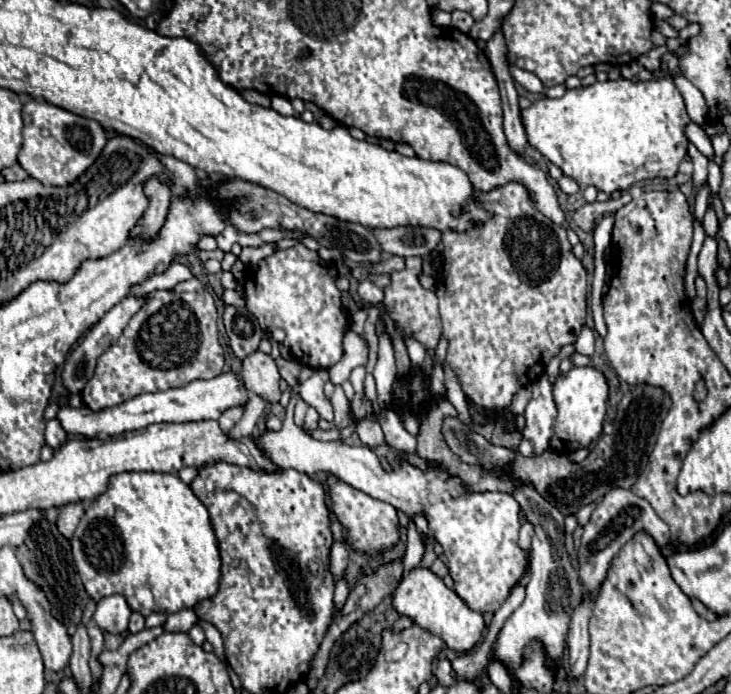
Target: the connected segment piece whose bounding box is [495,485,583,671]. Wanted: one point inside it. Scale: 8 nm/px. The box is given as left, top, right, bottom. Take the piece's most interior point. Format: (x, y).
(554, 590)

